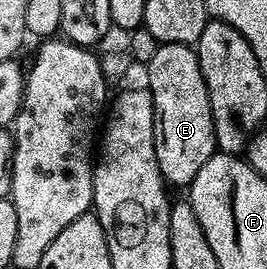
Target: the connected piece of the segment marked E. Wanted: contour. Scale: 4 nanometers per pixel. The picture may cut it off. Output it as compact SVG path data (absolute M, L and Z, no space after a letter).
M160 43L157 52L150 62L146 64L148 71L147 90L152 92L154 101L154 117L156 118L156 137L154 149L156 160L165 180L181 189L187 188L194 181L198 169L206 165L211 155L217 154L216 134L214 133L214 121L210 113L210 97L206 89L206 81L202 77L202 69L198 65L198 57L195 50L186 43Z

